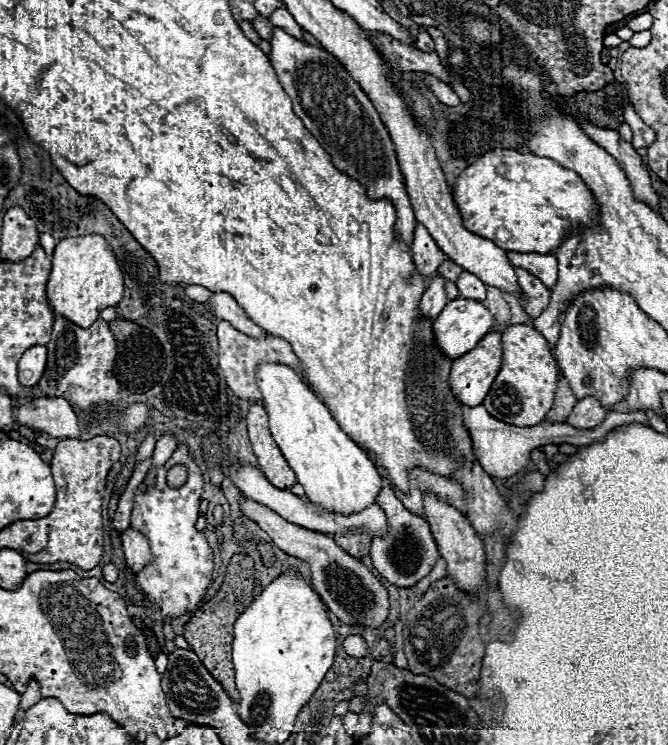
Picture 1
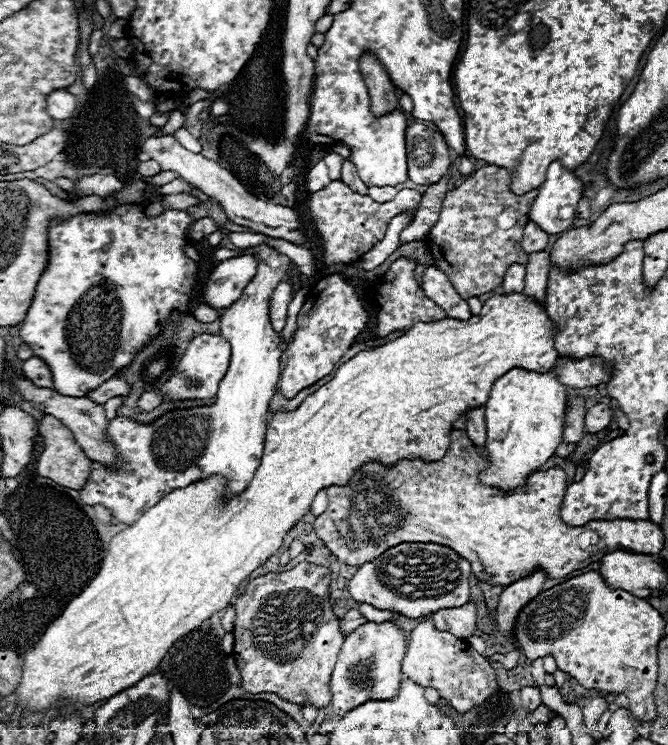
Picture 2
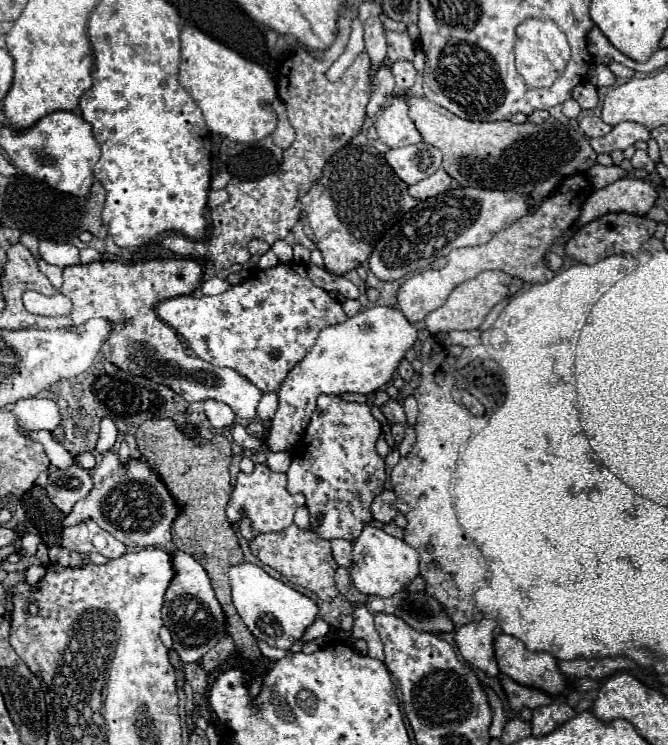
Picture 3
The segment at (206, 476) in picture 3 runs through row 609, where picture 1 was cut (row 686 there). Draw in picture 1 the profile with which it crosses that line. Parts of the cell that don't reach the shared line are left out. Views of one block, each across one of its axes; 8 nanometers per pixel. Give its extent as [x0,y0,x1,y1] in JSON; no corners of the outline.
[184,554,254,704]

